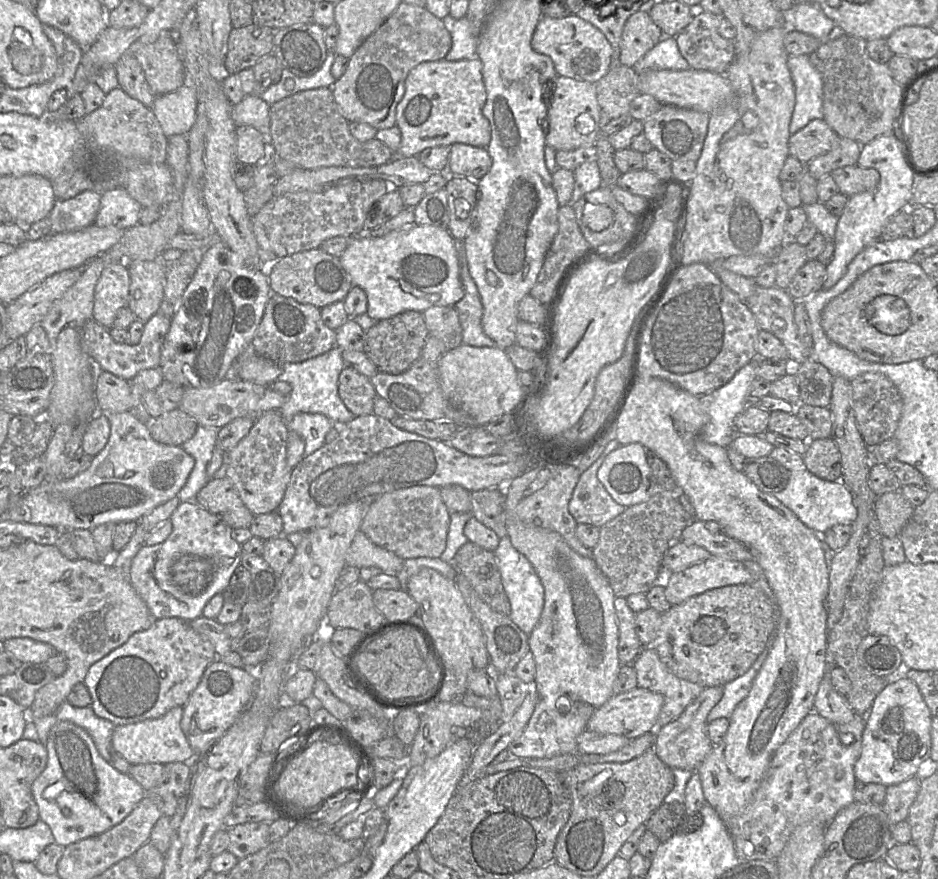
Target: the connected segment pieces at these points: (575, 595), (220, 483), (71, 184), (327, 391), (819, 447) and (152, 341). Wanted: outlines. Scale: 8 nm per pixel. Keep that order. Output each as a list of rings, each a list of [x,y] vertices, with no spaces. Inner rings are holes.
[[[506,511],[505,526],[510,542],[532,564],[544,588],[544,608],[539,623],[528,636],[536,664],[534,684],[538,701],[523,733],[507,750],[521,758],[575,754],[581,764],[625,763],[642,755],[653,748],[653,732],[607,754],[579,753],[577,748],[577,737],[586,730],[594,711],[614,694],[613,684],[621,667],[615,594],[607,577],[593,558],[579,555],[559,533],[524,524]]]
[[[226,476],[209,479],[193,501],[206,511],[217,515],[232,529],[249,528],[254,518],[242,502],[232,481]]]
[[[120,87],[105,94],[103,104],[76,121],[80,151],[73,169],[51,180],[55,197],[67,200],[87,190],[104,192],[117,187],[117,179],[143,163],[161,164],[167,160],[168,138],[150,108],[127,95]]]
[[[338,346],[314,358],[282,365],[282,373],[278,380],[285,381],[292,387],[286,402],[278,410],[285,422],[290,422],[299,413],[323,414],[334,425],[345,424],[354,419],[356,416],[345,406],[338,394],[338,378],[345,366],[342,349]]]
[[[832,436],[809,439],[802,456],[806,469],[815,476],[831,482],[841,480],[841,454]]]
[[[160,312],[155,313],[149,320],[144,322],[143,333],[138,344],[129,345],[115,342],[111,338],[109,330],[92,319],[87,321],[81,328],[81,348],[100,369],[130,381],[141,370],[159,367],[162,345],[169,331],[170,323],[170,318]]]

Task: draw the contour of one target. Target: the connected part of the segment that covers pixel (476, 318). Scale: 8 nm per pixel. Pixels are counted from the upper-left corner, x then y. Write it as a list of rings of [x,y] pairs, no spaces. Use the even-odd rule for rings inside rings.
[[[457,241],[460,279],[464,288],[464,296],[454,307],[459,316],[462,328],[462,344],[475,347],[494,347],[495,342],[483,331],[481,320],[483,306],[477,286],[470,275],[464,243]]]

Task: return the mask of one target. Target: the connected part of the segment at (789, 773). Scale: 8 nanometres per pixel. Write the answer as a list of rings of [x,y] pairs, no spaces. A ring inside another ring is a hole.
[[[816,711],[809,713],[777,749],[771,759],[769,769],[756,790],[750,804],[741,815],[730,819],[730,834],[740,861],[776,860],[794,829],[807,823],[828,825],[844,807],[855,799],[858,781],[854,767],[862,750],[862,736],[865,717],[855,714],[855,718],[842,725],[836,725]],[[839,733],[850,733],[853,741],[844,745]]]

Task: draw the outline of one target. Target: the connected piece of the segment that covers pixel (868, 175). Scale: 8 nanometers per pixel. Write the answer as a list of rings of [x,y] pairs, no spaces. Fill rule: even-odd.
[[[858,165],[835,169],[830,174],[839,192],[851,197],[855,194],[874,190],[880,181],[880,174],[873,168]]]

